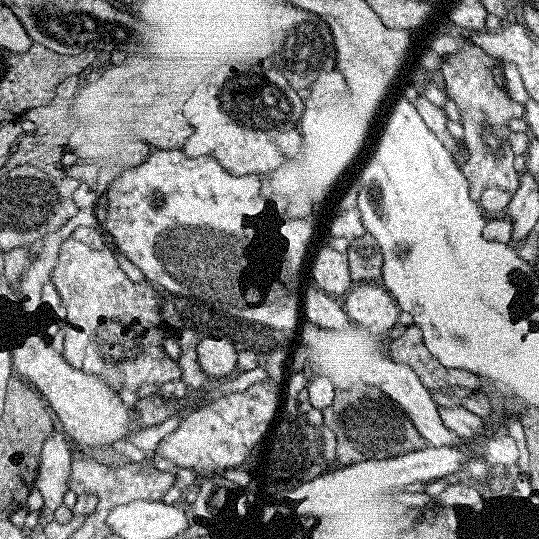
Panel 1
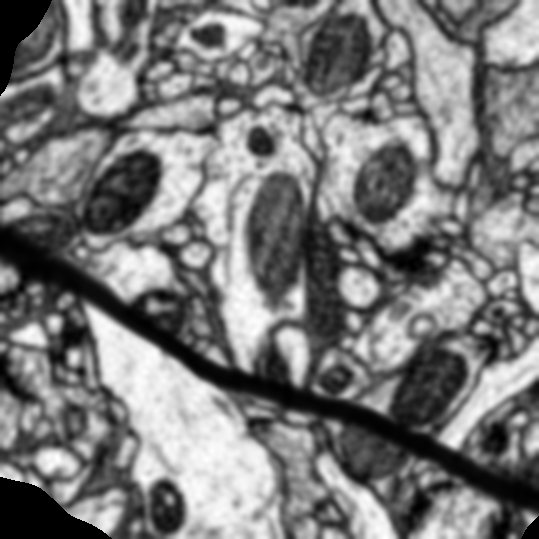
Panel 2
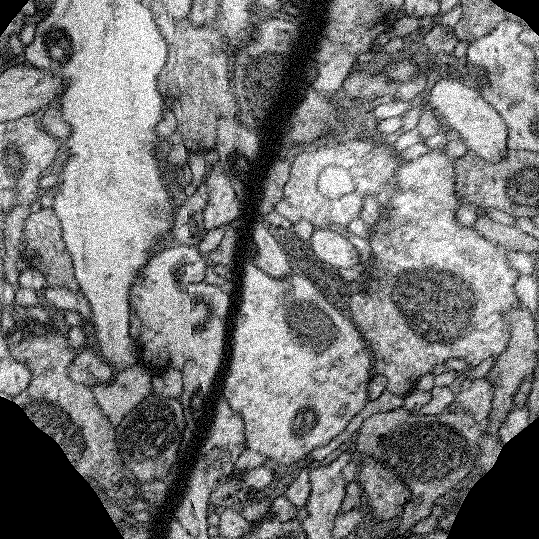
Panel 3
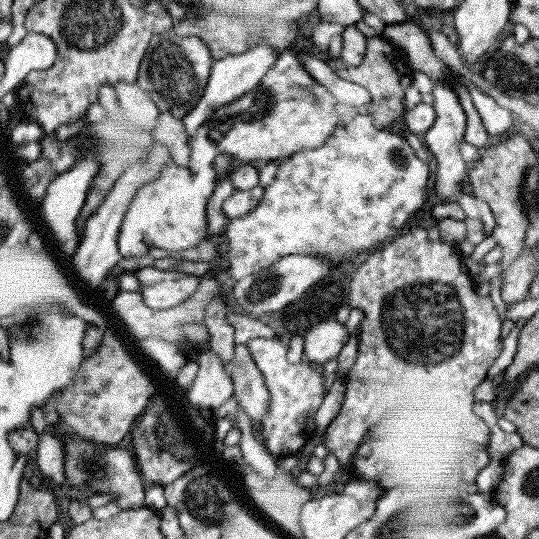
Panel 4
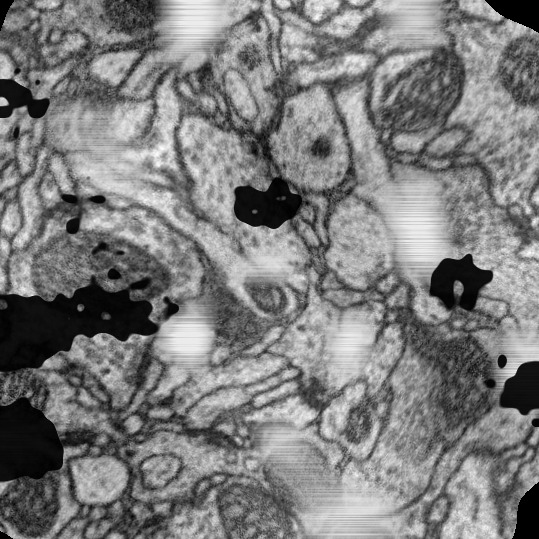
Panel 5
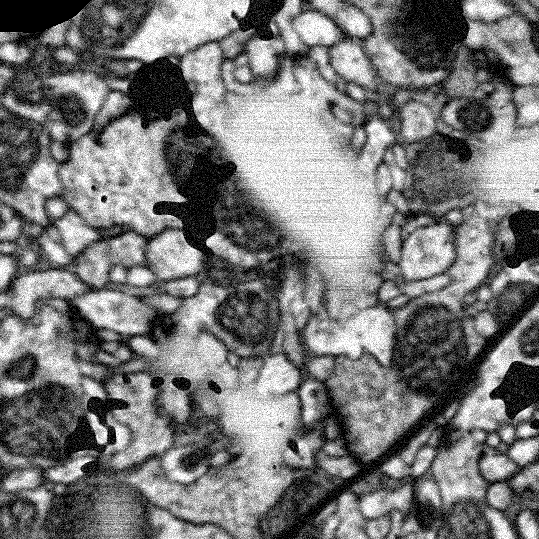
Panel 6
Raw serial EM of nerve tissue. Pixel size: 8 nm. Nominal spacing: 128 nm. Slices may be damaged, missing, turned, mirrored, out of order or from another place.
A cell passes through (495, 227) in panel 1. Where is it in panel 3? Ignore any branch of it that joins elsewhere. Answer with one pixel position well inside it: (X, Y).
(53, 122)

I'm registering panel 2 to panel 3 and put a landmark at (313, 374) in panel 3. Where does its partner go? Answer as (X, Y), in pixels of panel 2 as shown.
(265, 174)

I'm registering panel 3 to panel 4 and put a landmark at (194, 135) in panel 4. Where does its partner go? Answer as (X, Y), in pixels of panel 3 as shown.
(185, 389)

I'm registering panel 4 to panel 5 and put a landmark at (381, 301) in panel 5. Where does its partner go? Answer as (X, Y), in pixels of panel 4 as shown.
(144, 266)

